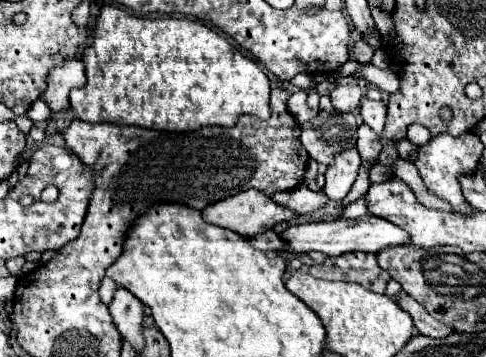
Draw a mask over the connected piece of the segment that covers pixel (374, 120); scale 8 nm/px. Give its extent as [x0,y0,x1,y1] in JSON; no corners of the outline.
[361,98,387,134]

